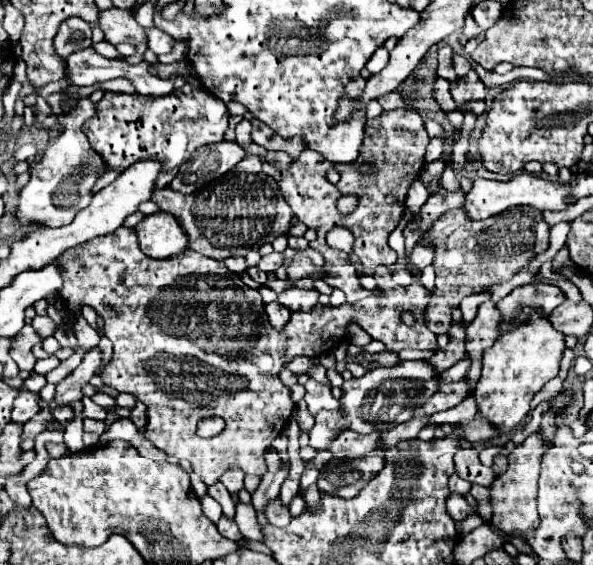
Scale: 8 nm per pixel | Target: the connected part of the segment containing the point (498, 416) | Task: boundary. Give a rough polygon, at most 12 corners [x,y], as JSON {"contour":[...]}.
{"contour":[[539,308],[485,350],[479,412],[499,434],[559,374],[565,334]]}

